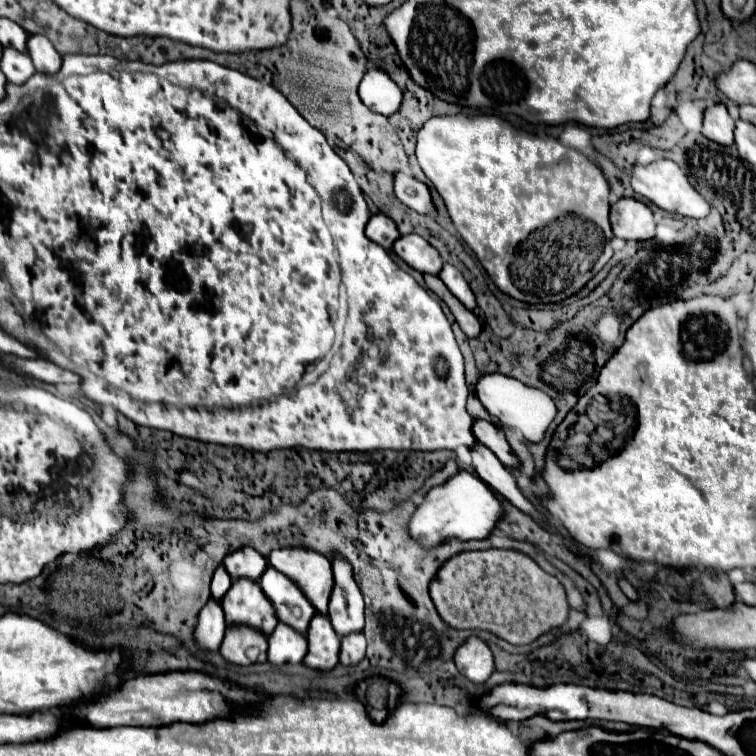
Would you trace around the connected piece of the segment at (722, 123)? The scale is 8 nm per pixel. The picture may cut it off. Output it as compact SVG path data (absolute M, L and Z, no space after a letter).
M715 104L705 110L703 136L707 136L709 140L723 144L723 146L731 146L733 144L733 128L735 128L735 122L729 116L725 104Z

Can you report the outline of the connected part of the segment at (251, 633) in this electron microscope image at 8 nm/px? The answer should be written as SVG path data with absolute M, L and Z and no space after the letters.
M231 624L221 642L219 652L225 660L249 666L267 660L267 636L247 624Z

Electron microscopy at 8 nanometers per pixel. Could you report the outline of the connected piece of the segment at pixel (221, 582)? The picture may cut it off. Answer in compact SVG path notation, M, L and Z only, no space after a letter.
M219 564L219 568L217 568L215 574L213 574L213 582L211 582L211 596L217 598L217 600L221 600L221 598L225 596L225 592L229 590L231 582L233 582L233 580L231 580L231 576L227 574L225 566Z

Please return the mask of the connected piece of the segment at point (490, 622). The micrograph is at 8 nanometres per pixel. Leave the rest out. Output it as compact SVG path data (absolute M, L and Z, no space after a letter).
M517 550L461 552L445 562L429 586L433 604L451 628L489 630L511 644L531 644L551 628L563 626L569 604L561 582Z

